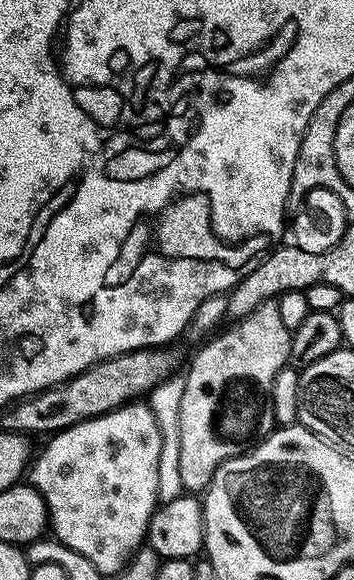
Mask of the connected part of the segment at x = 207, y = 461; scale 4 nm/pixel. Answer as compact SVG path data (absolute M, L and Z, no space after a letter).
M279 300L263 301L249 317L239 318L225 333L217 332L213 341L201 347L192 361L192 370L186 373L182 483L189 494L203 494L225 461L235 461L253 442L277 428L270 398L278 375L292 356L293 334L284 322L280 305Z

